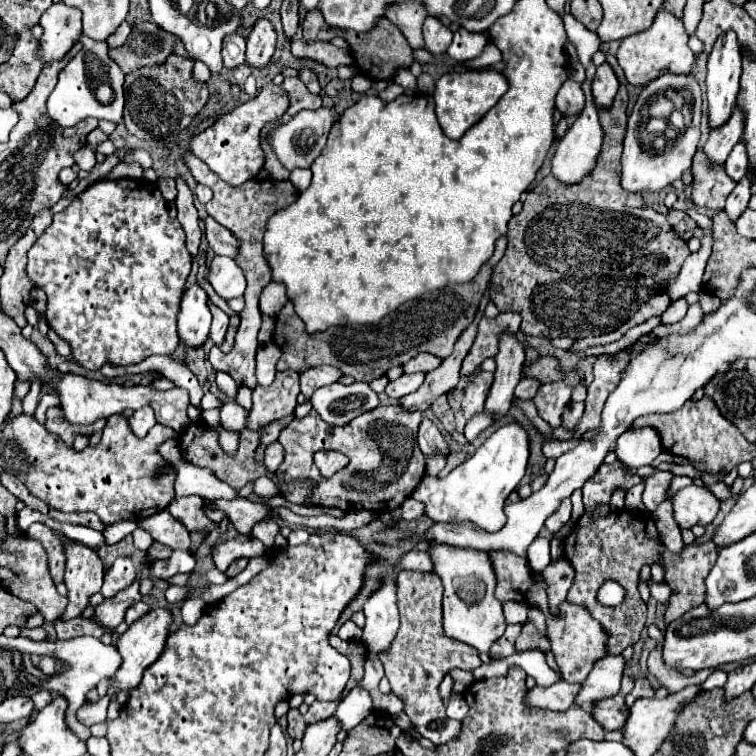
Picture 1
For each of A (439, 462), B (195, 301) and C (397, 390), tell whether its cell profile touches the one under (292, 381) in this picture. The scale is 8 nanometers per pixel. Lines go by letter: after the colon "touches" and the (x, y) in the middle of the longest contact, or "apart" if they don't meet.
A: apart
B: apart
C: apart

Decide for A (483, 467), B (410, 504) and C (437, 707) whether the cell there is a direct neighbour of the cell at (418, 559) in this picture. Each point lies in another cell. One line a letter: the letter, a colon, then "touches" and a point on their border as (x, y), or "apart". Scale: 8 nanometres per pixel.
A: apart
B: apart
C: touches (415, 570)

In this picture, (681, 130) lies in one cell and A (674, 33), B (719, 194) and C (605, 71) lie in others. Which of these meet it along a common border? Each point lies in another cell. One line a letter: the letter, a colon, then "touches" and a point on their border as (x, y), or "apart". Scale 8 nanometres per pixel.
A: touches (664, 74)
B: touches (692, 159)
C: apart

